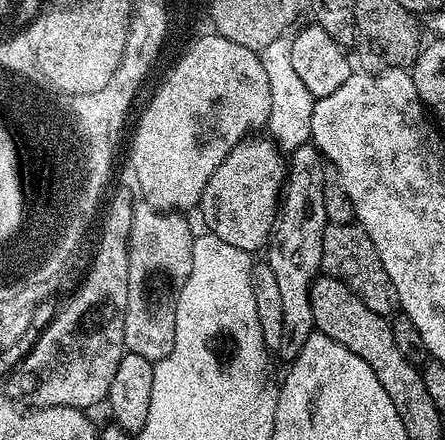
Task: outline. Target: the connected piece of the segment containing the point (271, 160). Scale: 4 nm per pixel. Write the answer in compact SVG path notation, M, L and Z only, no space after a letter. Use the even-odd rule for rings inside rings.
M251 135L232 149L229 155L212 171L212 179L208 179L208 187L204 187L204 195L200 202L202 221L207 230L224 239L224 243L232 243L232 247L240 247L240 251L254 255L257 249L265 250L270 244L270 236L274 233L274 224L278 221L278 211L282 199L282 190L286 183L287 158L283 150L269 136Z

